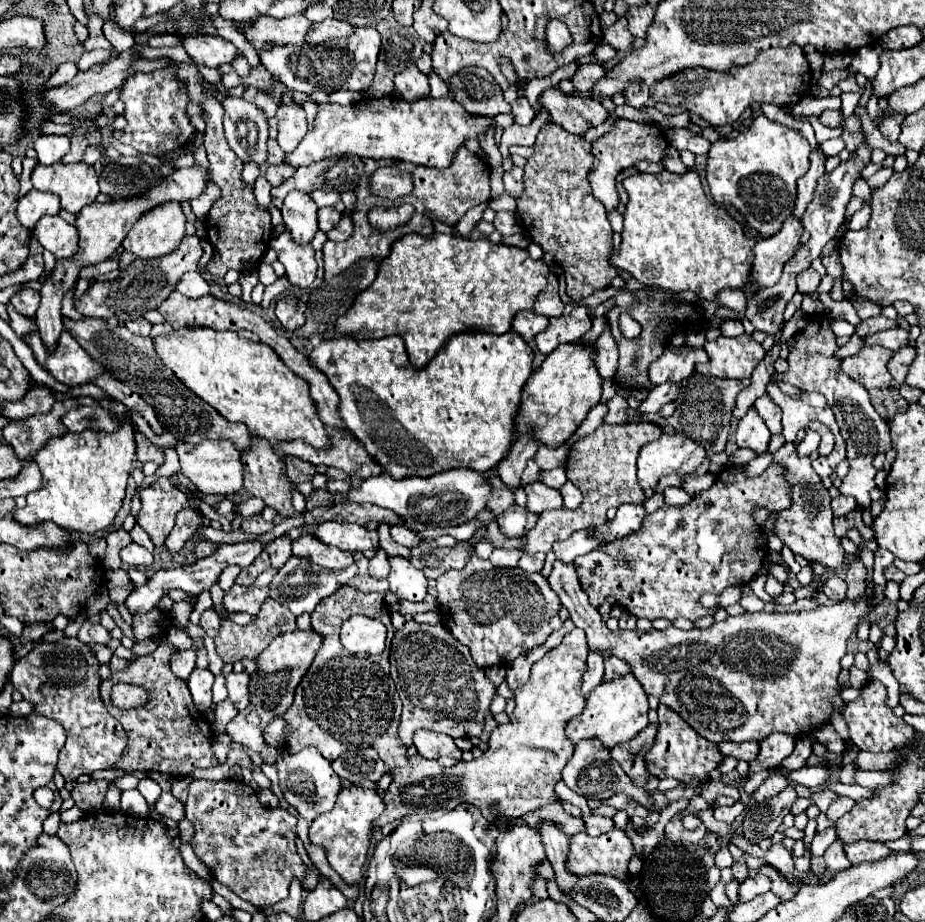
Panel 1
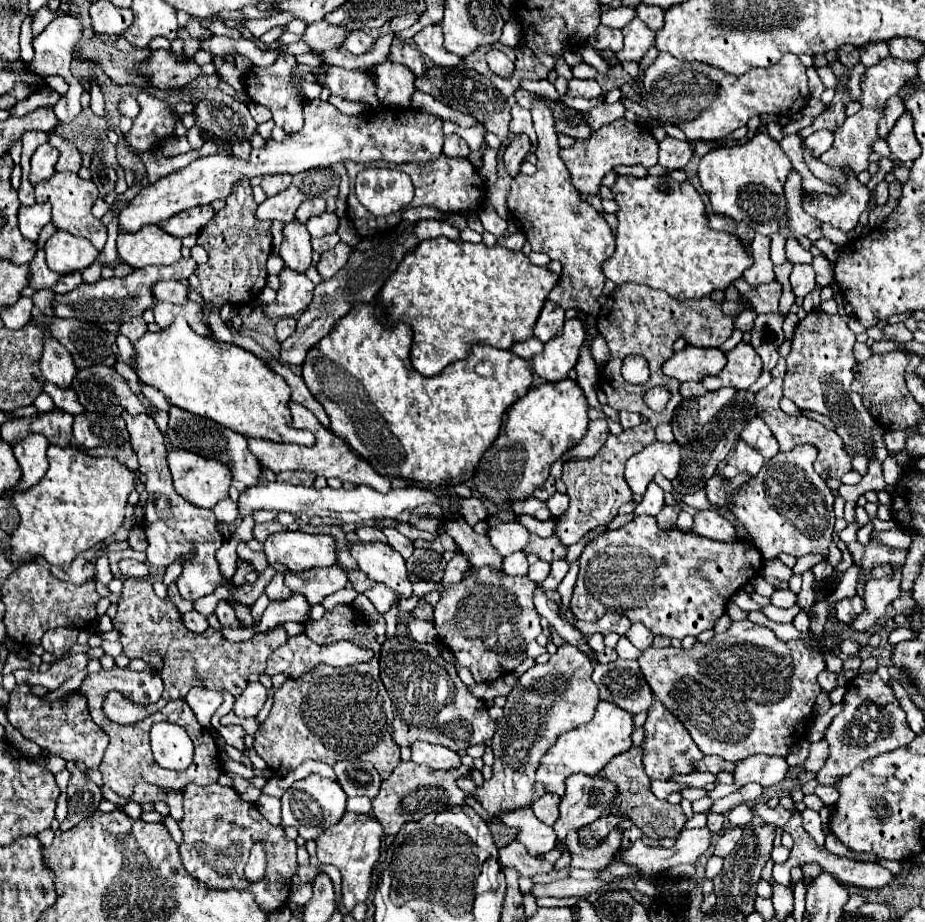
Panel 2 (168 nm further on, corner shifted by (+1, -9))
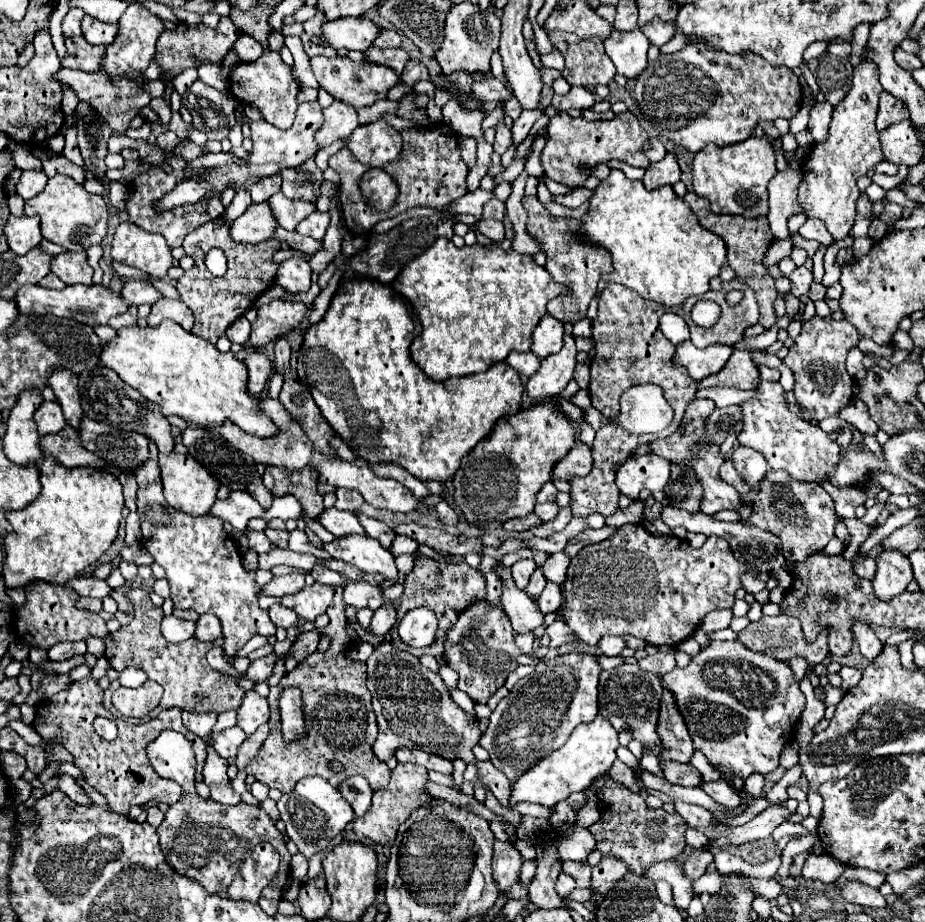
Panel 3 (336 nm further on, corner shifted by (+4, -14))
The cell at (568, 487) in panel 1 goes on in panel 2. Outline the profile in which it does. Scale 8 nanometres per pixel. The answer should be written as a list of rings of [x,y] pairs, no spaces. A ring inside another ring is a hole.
[[[553,493],[551,499],[547,501],[547,505],[549,505],[553,517],[559,517],[559,515],[563,515],[563,513],[567,511],[567,507],[569,507],[569,497],[567,497],[567,495],[561,495],[561,493]]]

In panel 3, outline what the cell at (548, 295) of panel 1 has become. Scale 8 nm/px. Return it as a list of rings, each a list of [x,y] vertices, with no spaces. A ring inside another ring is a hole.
[[[546,314],[540,320],[540,324],[536,326],[536,330],[534,330],[532,352],[536,352],[536,356],[540,360],[550,356],[550,354],[560,352],[562,336],[564,336],[564,324],[560,324],[560,320],[556,320],[550,314]]]

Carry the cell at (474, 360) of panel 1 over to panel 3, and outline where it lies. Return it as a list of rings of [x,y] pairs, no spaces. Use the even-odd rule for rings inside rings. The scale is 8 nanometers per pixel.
[[[344,280],[338,284],[332,300],[330,300],[330,306],[324,314],[324,318],[318,322],[318,324],[312,324],[306,334],[304,334],[304,342],[300,346],[300,352],[298,352],[298,380],[302,384],[308,384],[318,408],[322,410],[322,416],[332,424],[334,432],[338,432],[338,436],[352,448],[352,452],[374,464],[374,462],[396,462],[400,464],[404,470],[408,470],[412,476],[416,476],[418,480],[436,480],[436,482],[446,482],[450,480],[456,470],[460,468],[460,460],[482,440],[486,438],[494,424],[502,418],[502,416],[508,416],[508,414],[516,414],[520,410],[520,402],[522,402],[522,382],[520,382],[520,376],[516,376],[516,370],[514,368],[508,368],[506,362],[500,362],[500,364],[494,364],[492,368],[488,368],[486,372],[480,372],[480,374],[468,374],[468,376],[462,376],[462,378],[448,378],[444,382],[434,382],[432,378],[428,378],[410,358],[410,352],[406,348],[406,342],[412,342],[416,338],[416,332],[422,330],[420,322],[416,326],[412,314],[412,304],[404,298],[404,296],[398,296],[398,292],[388,286],[388,284],[380,284],[376,280]]]

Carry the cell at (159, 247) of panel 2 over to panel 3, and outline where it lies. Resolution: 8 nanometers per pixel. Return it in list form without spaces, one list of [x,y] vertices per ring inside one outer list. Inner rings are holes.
[[[120,222],[112,242],[112,260],[134,266],[152,278],[164,278],[172,266],[172,254],[160,234],[146,232],[132,222]]]

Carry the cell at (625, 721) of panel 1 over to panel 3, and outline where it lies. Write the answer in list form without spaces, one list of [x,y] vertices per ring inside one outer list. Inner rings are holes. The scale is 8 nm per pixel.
[[[596,716],[588,724],[580,724],[574,728],[568,742],[552,752],[548,758],[540,760],[530,768],[526,774],[516,778],[510,786],[510,806],[516,806],[520,802],[540,804],[540,806],[556,806],[558,802],[568,800],[570,794],[582,792],[588,788],[588,784],[606,772],[612,762],[616,760],[616,748],[618,748],[618,732],[604,720],[604,716]]]

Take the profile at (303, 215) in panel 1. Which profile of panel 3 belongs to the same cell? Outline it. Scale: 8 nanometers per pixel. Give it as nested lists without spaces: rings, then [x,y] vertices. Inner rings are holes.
[[[296,256],[294,260],[286,260],[280,264],[276,274],[276,284],[280,284],[290,294],[298,294],[310,288],[310,276],[312,276],[312,270],[308,262]]]

